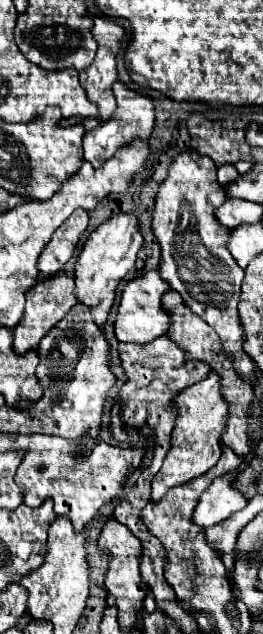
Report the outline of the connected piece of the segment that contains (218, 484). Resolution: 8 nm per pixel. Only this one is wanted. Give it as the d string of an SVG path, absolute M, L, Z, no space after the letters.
M235 473L217 477L209 485L209 489L205 489L191 517L195 525L203 529L217 525L247 505L247 499L239 491L235 491L233 479L235 479Z

